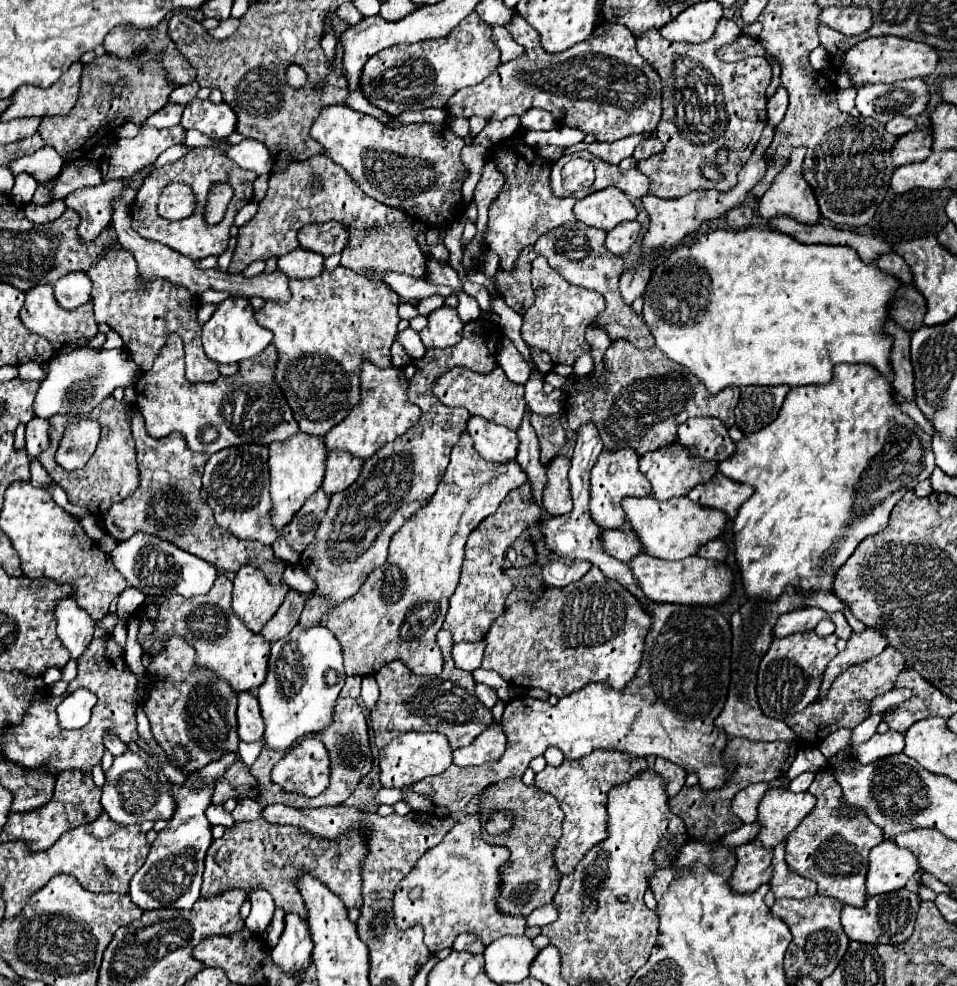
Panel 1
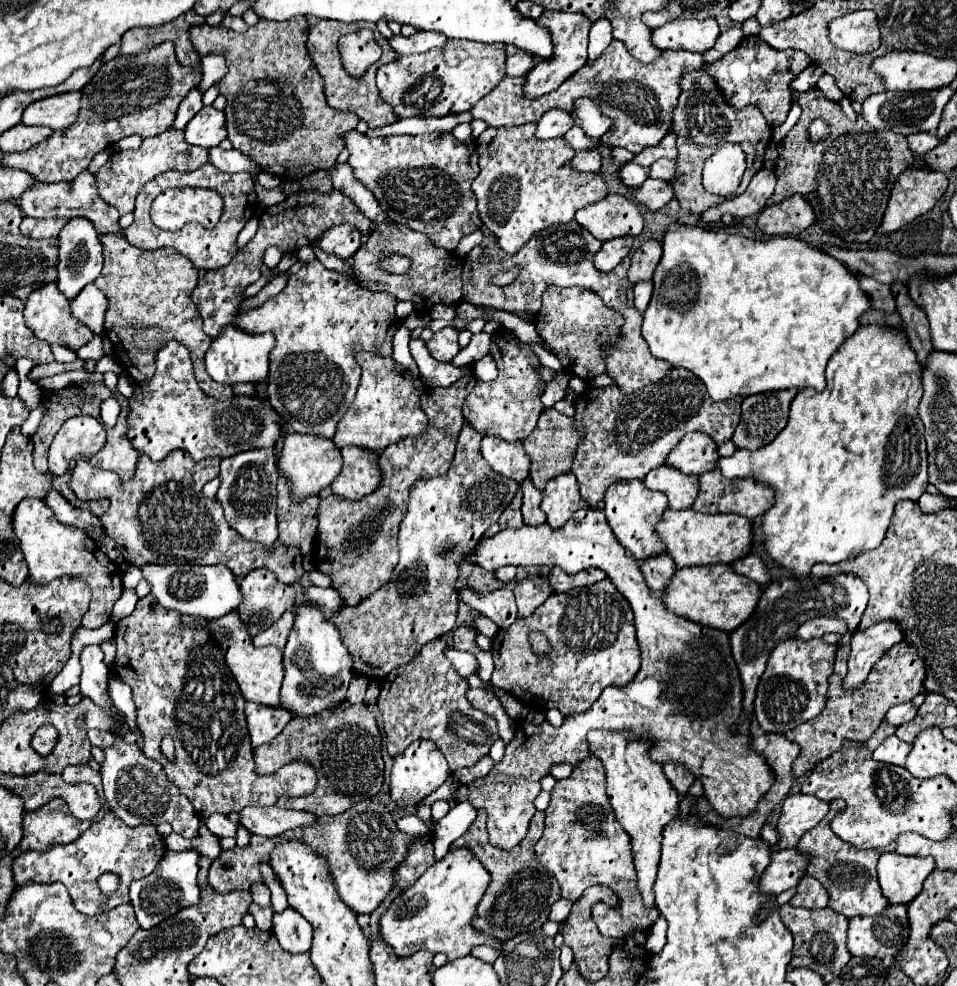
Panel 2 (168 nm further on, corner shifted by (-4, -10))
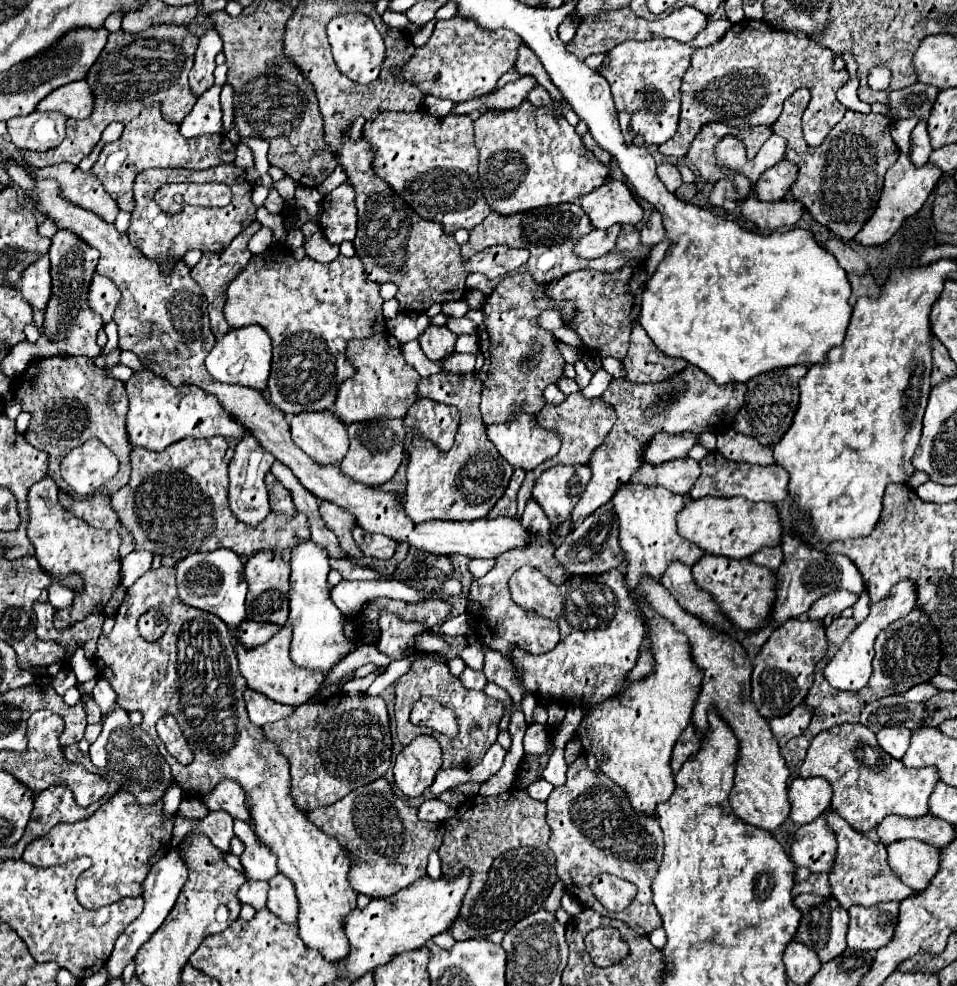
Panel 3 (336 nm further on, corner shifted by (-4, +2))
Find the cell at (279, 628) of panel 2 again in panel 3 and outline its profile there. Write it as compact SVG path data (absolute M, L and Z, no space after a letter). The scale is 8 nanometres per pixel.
M247 620L241 624L241 628L237 632L237 642L243 648L251 650L251 648L265 644L277 630L279 630L279 626L275 626L275 624L259 624L259 622Z

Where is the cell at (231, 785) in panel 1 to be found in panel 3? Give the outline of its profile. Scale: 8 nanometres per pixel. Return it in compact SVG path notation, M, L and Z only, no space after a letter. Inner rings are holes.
M161 566L157 570L147 570L141 578L135 580L131 588L127 588L127 596L115 614L113 630L109 634L101 634L97 640L95 666L99 670L99 676L107 676L111 688L117 692L119 706L123 706L125 710L139 710L143 714L141 728L153 738L159 752L171 766L173 778L187 794L203 796L221 778L229 778L241 784L247 796L247 808L253 820L255 834L277 854L279 870L295 884L295 892L299 900L299 914L297 914L299 938L309 948L319 950L329 962L343 960L349 954L349 942L343 932L343 918L357 908L357 892L351 888L347 880L353 864L353 854L347 848L343 848L335 838L327 836L315 824L311 824L307 816L297 808L289 792L289 760L279 752L277 744L267 740L263 736L263 730L253 726L251 720L247 718L245 702L243 702L243 692L247 688L247 682L239 672L237 654L235 654L229 628L221 620L217 620L217 616L183 604L183 600L179 600L177 586L175 586L175 570ZM149 608L159 608L169 622L167 632L157 642L143 640L137 630L139 614L147 612ZM167 714L173 714L177 718L191 750L195 752L195 760L189 766L181 766L165 750L165 744L155 732L157 720Z

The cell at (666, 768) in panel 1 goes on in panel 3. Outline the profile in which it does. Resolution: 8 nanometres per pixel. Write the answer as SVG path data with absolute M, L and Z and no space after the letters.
M689 724L689 726L681 732L681 736L679 736L679 740L677 740L675 748L673 748L671 768L673 768L673 772L675 772L675 774L681 770L683 762L699 750L699 746L701 746L701 736L695 732L693 724Z

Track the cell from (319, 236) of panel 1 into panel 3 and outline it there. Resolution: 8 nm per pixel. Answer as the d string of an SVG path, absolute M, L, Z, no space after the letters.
M343 182L339 188L331 190L327 196L323 196L321 206L323 214L319 218L319 226L325 238L331 244L353 240L357 232L357 208L351 184Z

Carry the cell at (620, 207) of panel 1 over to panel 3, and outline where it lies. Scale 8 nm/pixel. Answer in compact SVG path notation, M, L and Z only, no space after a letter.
M609 178L597 190L581 198L581 208L589 216L593 228L611 228L613 224L637 224L643 218L643 208L633 198L625 182Z

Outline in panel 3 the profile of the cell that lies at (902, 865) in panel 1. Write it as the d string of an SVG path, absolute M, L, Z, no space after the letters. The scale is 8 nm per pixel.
M897 840L887 846L889 852L889 866L895 870L895 874L917 892L925 890L931 880L935 878L935 872L939 872L939 848L929 846L927 842L919 840Z

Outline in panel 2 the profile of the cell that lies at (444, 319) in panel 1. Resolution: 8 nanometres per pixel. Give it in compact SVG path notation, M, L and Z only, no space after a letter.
M443 328L439 332L433 334L433 338L427 342L427 348L431 352L431 356L439 362L451 362L457 354L459 354L459 342L457 342L459 330L455 328Z

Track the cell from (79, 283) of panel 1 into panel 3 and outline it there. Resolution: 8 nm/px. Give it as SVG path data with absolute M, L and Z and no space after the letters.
M95 274L91 288L89 288L89 306L103 316L103 322L113 320L113 312L121 300L119 288L107 278Z

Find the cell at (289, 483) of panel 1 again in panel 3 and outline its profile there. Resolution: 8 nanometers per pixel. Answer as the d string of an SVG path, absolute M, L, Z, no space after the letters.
M331 410L295 414L291 438L319 464L339 464L349 448L347 426Z

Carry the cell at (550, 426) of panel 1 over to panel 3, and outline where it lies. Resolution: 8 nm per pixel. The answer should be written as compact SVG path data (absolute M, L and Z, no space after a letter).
M575 392L575 394L569 394L565 398L563 404L545 404L543 410L537 414L537 422L541 424L541 428L545 430L553 430L561 436L561 450L557 456L553 456L551 460L545 460L543 464L539 464L535 470L527 472L525 480L523 480L523 486L519 490L519 508L517 508L517 520L521 518L523 514L523 508L525 508L525 502L531 498L531 488L535 484L535 480L541 476L543 470L555 466L555 464L571 464L571 466L577 466L577 464L587 464L591 454L595 452L595 448L599 448L599 444L603 444L603 440L607 438L607 432L611 432L611 426L615 424L615 410L605 404L601 398L585 398L581 392Z

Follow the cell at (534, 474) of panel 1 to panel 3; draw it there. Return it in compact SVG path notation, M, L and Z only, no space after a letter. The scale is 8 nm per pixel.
M533 498L525 506L525 512L521 516L521 524L523 524L523 528L527 528L527 532L531 532L535 536L535 540L531 540L531 544L525 544L523 548L513 548L513 550L503 552L503 556L497 558L497 564L491 568L491 572L487 572L483 578L477 578L471 584L471 588L469 588L467 596L465 596L467 606L479 606L481 608L481 612L477 612L473 616L479 622L477 624L477 636L481 638L481 642L487 648L501 652L505 658L511 656L513 648L521 648L521 650L525 650L529 654L545 654L545 652L553 650L555 644L559 642L559 628L557 628L557 624L553 620L543 618L537 612L519 608L511 600L509 584L507 584L511 574L527 564L527 566L533 566L533 568L541 570L553 584L563 584L571 576L553 556L555 546L549 544L551 524L549 524L547 516L543 514L543 510L539 508L539 504Z

